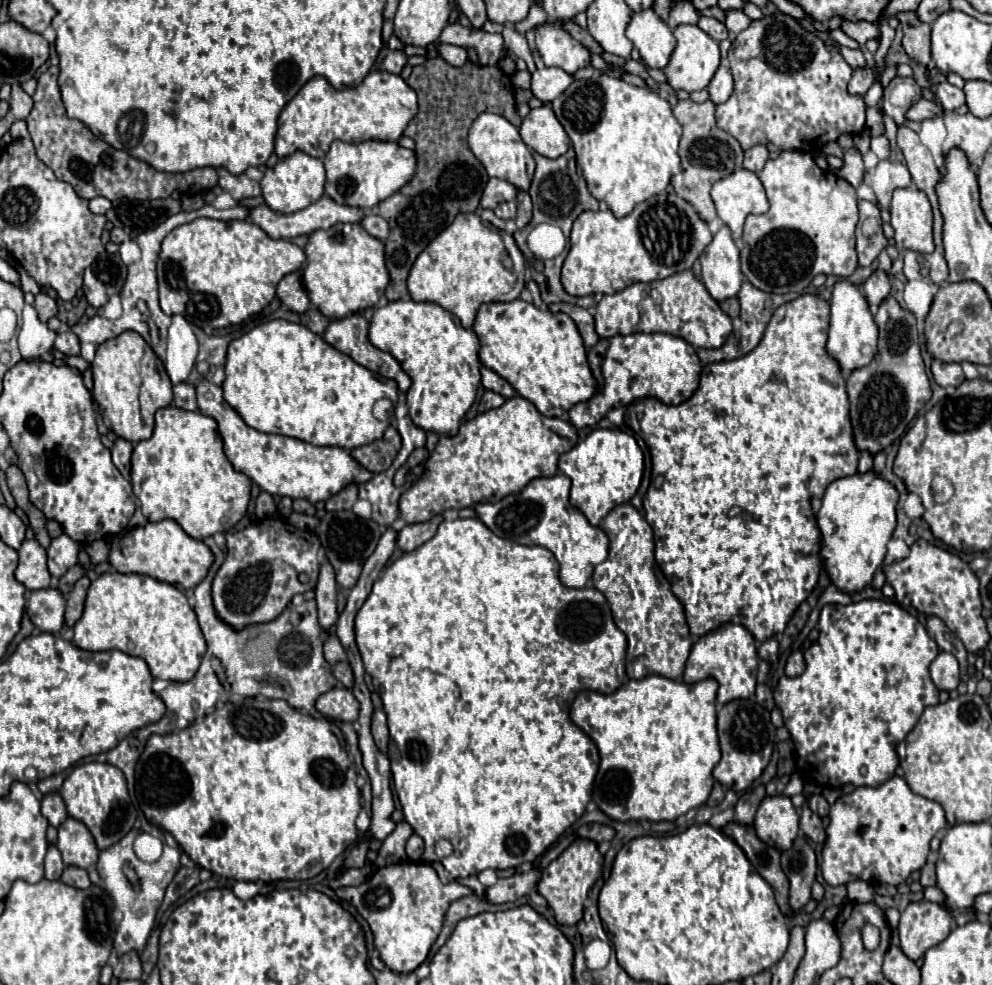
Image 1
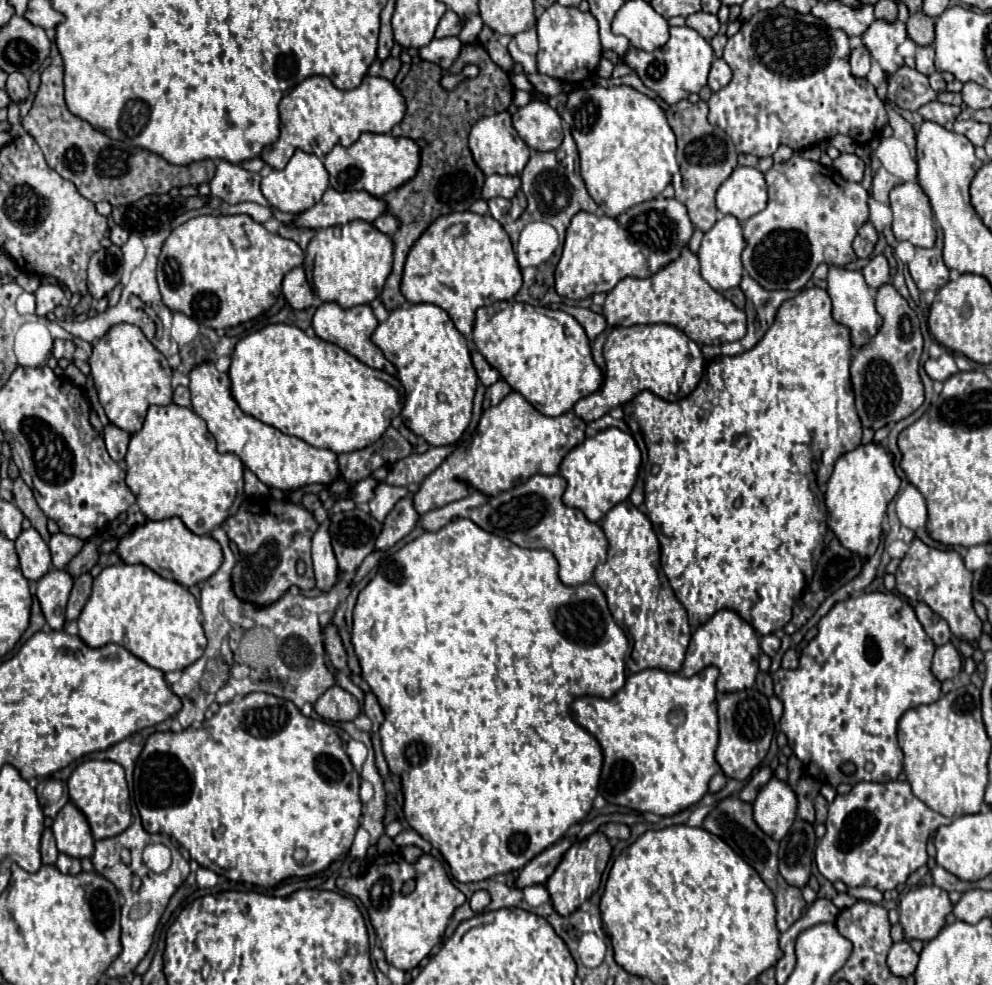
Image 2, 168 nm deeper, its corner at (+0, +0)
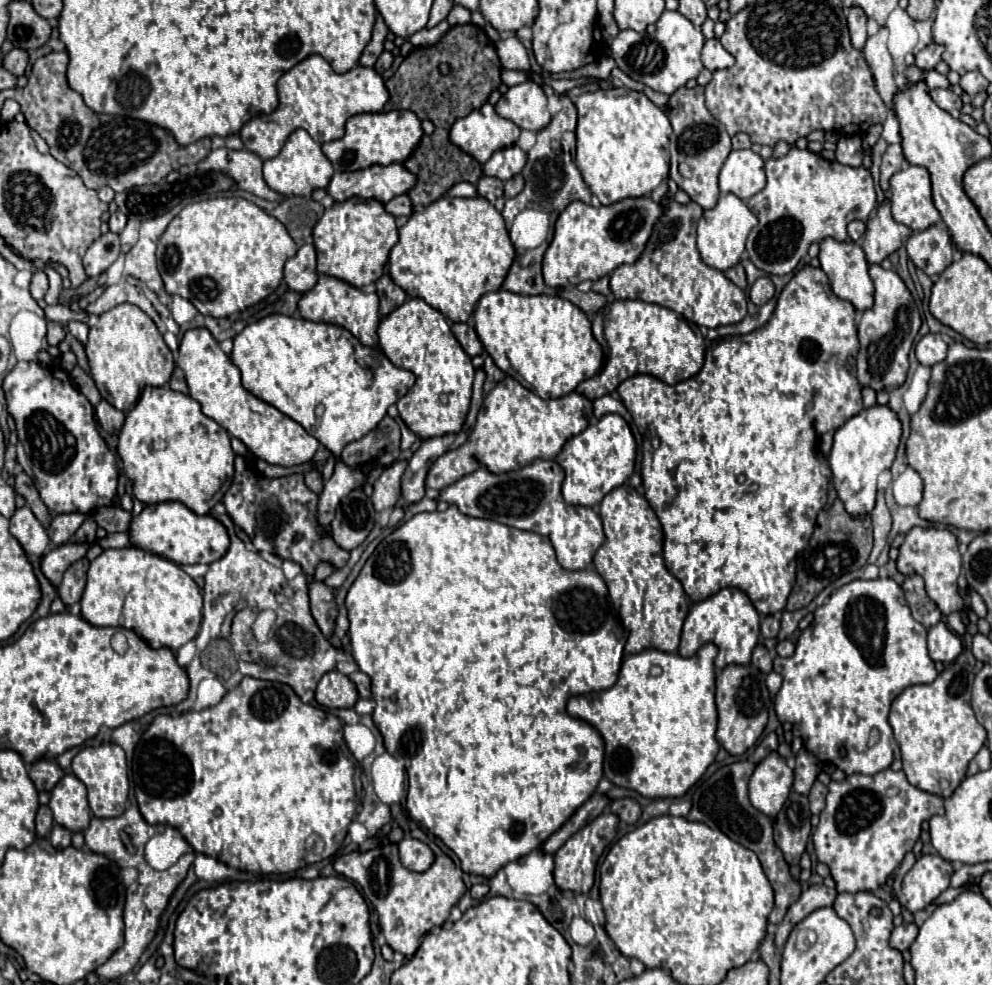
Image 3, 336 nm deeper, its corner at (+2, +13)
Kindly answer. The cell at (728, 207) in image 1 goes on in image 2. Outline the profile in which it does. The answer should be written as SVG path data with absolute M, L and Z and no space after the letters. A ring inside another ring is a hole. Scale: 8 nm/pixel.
M738 166L716 192L716 206L740 222L762 212L768 202L764 174L758 168Z

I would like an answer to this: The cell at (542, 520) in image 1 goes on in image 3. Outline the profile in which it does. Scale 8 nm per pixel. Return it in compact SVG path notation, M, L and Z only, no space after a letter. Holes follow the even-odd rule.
M536 459L534 463L510 473L488 473L486 467L480 467L442 489L438 499L454 503L464 515L494 519L508 527L544 535L552 541L558 563L564 569L586 569L592 565L594 553L604 543L602 521L592 507L574 507L564 503L560 493L562 481L564 473L556 461Z

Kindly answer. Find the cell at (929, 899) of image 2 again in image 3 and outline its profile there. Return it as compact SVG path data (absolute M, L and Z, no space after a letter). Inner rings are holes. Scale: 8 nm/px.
M920 855L902 879L900 905L912 913L922 911L950 887L952 873L952 863L940 855Z

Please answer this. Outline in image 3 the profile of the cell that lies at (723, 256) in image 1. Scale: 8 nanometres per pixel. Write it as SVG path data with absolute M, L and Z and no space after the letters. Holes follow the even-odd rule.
M732 193L722 195L718 199L716 207L704 211L704 215L700 217L700 223L698 223L698 251L700 251L702 261L720 271L734 267L744 253L744 243L746 243L748 233L752 231L752 227L756 223L758 223L756 215L746 207L746 203L742 199L734 197Z

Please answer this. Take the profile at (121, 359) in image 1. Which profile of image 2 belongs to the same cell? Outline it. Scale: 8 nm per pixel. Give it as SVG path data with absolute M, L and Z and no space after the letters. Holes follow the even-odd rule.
M118 324L104 338L100 338L94 344L94 352L88 362L92 368L92 378L98 390L100 404L108 420L112 422L104 428L106 448L112 460L122 464L128 450L130 434L136 434L136 430L140 430L140 426L144 424L148 406L166 406L172 402L172 368L168 366L166 358L146 340L142 330L132 324Z

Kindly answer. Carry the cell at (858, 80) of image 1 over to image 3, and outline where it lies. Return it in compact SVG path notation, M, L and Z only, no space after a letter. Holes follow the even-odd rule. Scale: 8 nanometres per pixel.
M850 7L848 11L848 29L852 37L852 45L856 49L862 49L866 43L866 15L858 7Z

